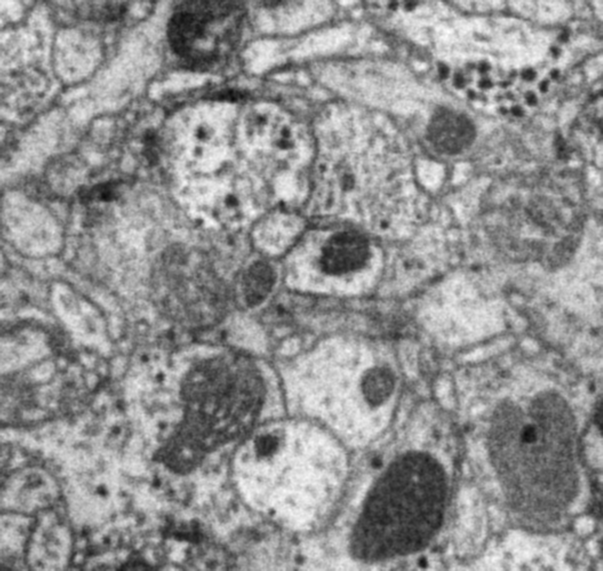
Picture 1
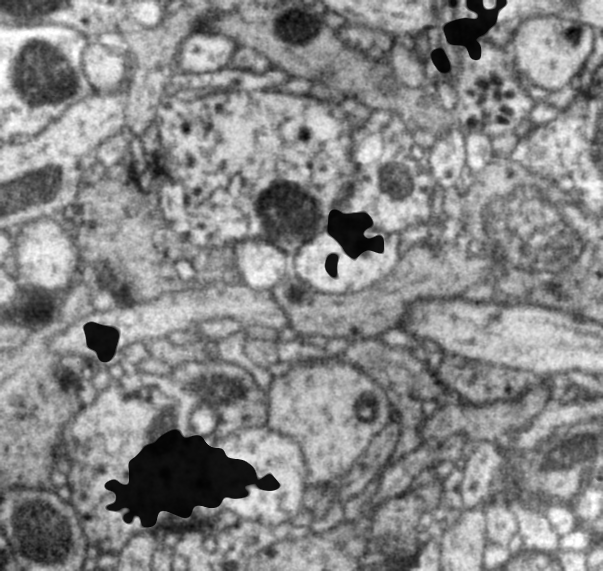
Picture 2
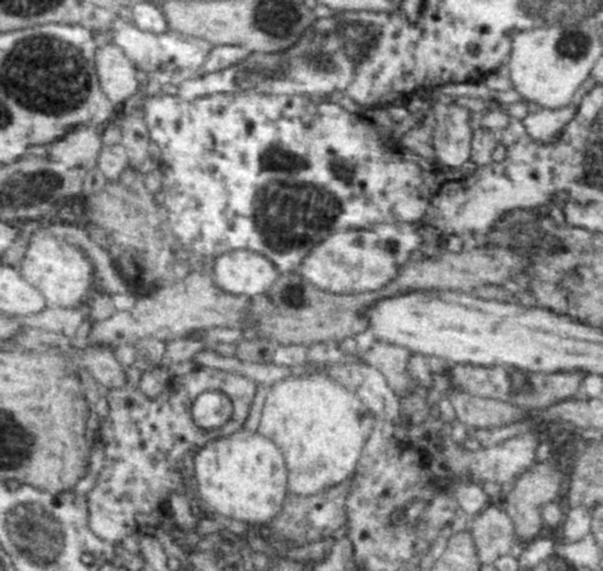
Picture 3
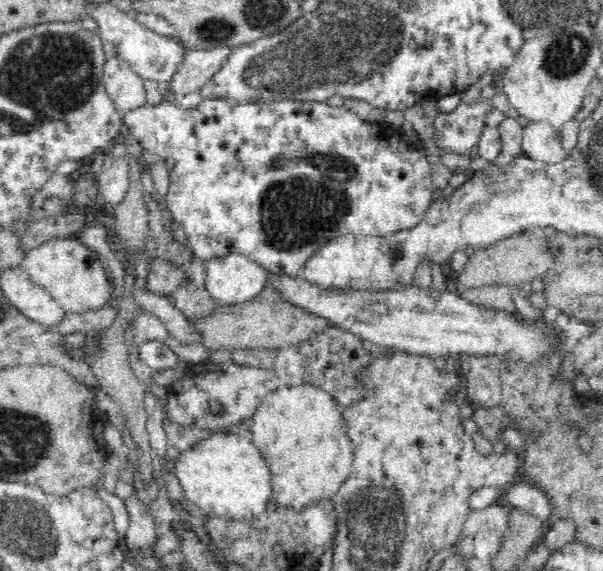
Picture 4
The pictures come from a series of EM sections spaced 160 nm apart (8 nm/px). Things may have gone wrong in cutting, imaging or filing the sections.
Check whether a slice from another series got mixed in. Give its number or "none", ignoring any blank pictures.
none

